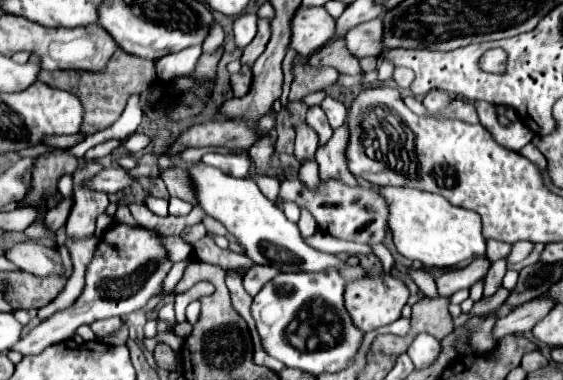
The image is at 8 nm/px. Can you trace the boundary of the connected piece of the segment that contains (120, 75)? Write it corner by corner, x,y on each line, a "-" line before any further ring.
124,52
124,58
112,58
102,72
88,72
88,70
54,70
54,72
48,72
48,70
42,70
38,74
38,80
48,84
50,88
72,92
82,102
84,118
80,124
80,134
90,136
98,130
112,126
118,120
118,116
122,114
128,96
142,94
144,90
150,88
150,84
156,80
156,70
154,70
152,60
146,60
140,56
130,56

